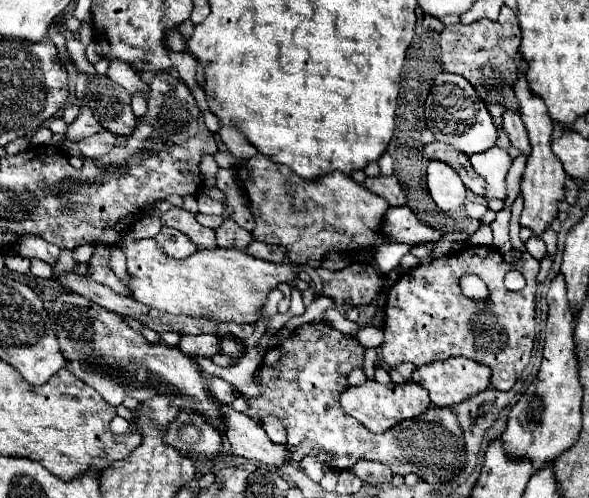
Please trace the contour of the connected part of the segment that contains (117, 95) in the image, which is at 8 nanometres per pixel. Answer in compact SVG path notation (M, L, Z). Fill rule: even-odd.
M96 75L88 81L86 105L92 109L96 121L100 121L110 133L132 133L136 115L130 107L130 95L122 85L108 79L108 75Z

